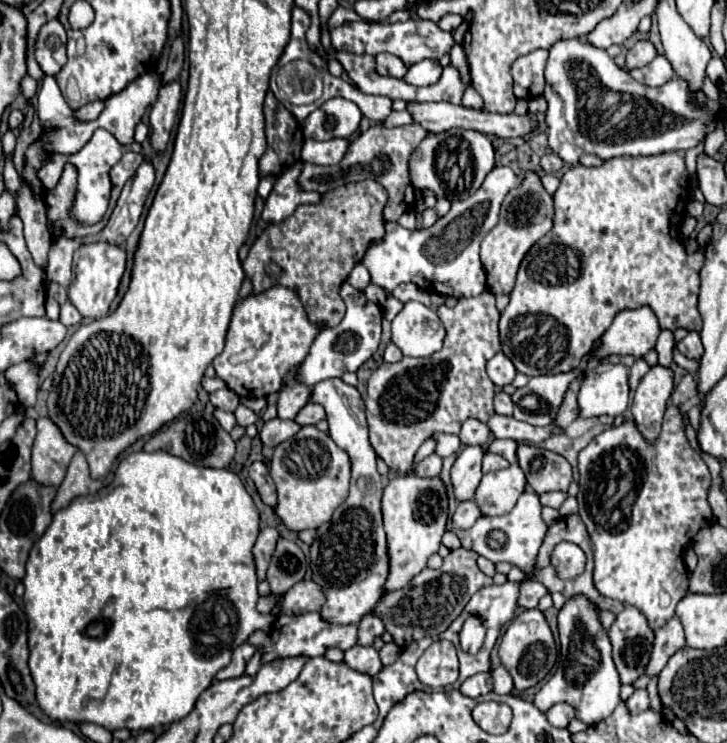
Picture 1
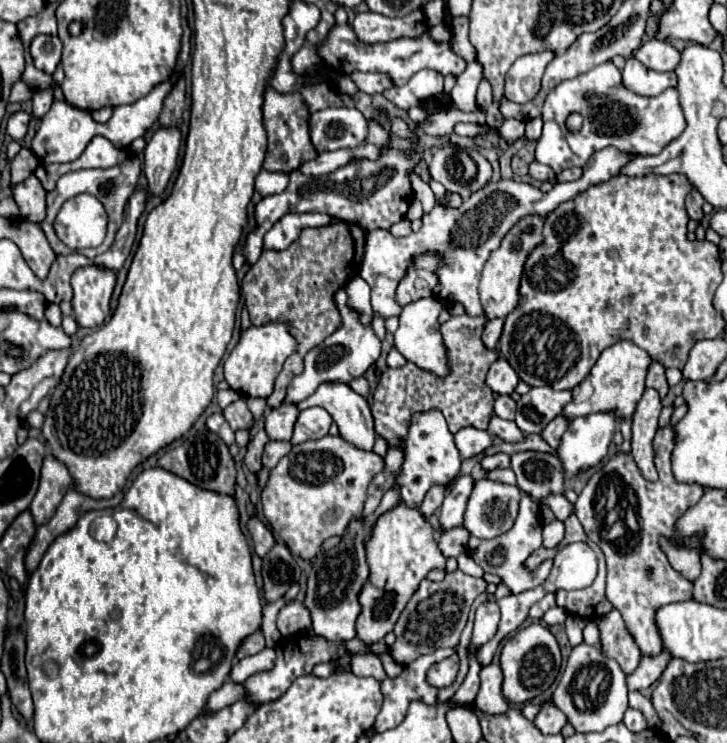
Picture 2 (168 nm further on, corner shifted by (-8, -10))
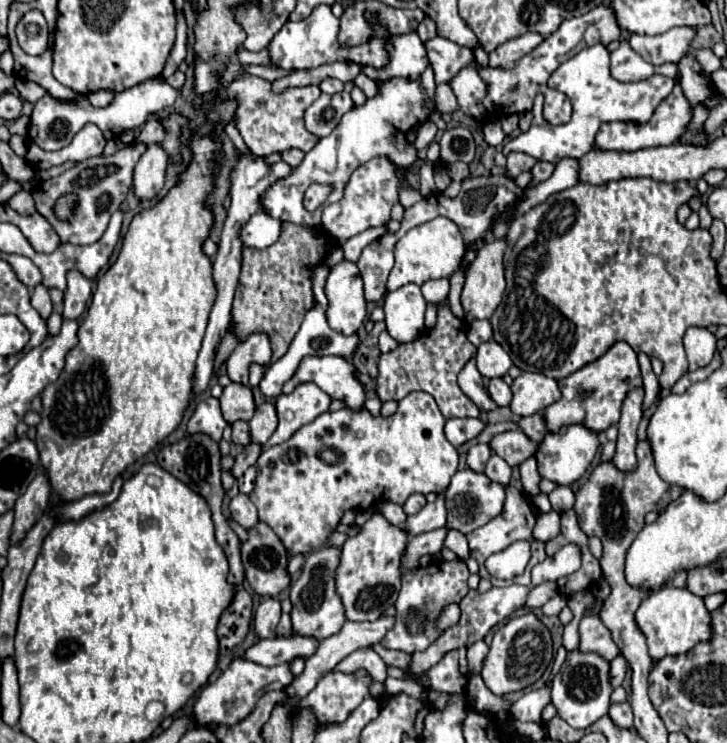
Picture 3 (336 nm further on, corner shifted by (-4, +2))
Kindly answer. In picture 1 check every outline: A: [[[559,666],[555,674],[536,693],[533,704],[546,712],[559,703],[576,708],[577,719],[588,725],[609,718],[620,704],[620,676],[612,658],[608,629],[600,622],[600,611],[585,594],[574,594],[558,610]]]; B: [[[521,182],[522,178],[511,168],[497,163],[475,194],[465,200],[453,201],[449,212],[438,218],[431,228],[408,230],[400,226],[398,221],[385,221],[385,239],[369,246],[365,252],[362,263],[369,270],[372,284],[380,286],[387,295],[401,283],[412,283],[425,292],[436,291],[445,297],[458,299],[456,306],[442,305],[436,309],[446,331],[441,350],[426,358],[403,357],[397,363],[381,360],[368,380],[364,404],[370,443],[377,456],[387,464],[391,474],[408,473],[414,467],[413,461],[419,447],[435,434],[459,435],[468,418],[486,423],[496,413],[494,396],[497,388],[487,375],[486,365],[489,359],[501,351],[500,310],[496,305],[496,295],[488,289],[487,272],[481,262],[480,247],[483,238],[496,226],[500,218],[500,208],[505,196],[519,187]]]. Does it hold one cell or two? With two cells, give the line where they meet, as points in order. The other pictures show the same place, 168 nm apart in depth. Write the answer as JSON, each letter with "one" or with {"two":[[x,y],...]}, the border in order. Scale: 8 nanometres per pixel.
{"A":"one","B":{"two":[[487,289],[470,297],[457,298]]}}

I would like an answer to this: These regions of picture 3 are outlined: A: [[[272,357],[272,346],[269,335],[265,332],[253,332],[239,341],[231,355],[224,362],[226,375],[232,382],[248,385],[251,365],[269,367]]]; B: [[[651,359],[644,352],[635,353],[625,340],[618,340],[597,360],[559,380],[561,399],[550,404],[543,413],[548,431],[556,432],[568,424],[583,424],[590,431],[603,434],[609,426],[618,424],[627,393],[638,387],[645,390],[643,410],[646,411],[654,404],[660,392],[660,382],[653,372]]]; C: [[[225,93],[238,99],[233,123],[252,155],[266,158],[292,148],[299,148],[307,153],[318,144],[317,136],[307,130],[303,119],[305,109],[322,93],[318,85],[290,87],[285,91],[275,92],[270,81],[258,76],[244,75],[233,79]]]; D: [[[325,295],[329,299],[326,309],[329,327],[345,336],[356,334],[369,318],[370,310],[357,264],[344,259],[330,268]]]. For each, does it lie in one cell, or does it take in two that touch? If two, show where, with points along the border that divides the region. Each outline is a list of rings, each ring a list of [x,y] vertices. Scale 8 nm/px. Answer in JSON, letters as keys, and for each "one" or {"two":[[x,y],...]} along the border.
{"A":"one","B":{"two":[[638,353],[637,360],[642,386]]},"C":"one","D":"one"}

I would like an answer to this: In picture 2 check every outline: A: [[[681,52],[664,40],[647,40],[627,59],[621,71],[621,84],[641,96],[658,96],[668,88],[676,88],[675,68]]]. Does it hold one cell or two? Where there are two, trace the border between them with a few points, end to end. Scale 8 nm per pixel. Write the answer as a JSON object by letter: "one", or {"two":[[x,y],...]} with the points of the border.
{"A":{"two":[[633,57],[655,71],[673,71]]}}

